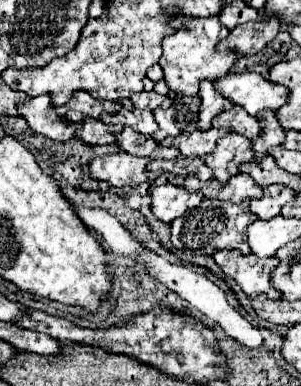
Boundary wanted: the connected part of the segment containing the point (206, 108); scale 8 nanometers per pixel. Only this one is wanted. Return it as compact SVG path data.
M202 80L200 82L200 116L198 116L198 126L200 130L208 130L212 126L212 118L230 110L234 104L230 100L226 100L222 94L218 94L216 86L212 80Z

